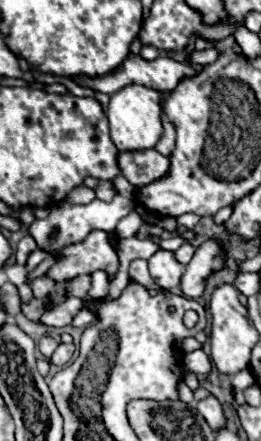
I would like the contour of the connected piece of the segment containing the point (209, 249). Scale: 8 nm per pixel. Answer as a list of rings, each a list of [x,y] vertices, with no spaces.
[[[214,241],[202,243],[182,275],[182,283],[180,283],[182,295],[188,299],[198,299],[204,293],[206,277],[212,271],[220,269],[222,263],[224,263],[224,253],[220,251],[220,247]]]

